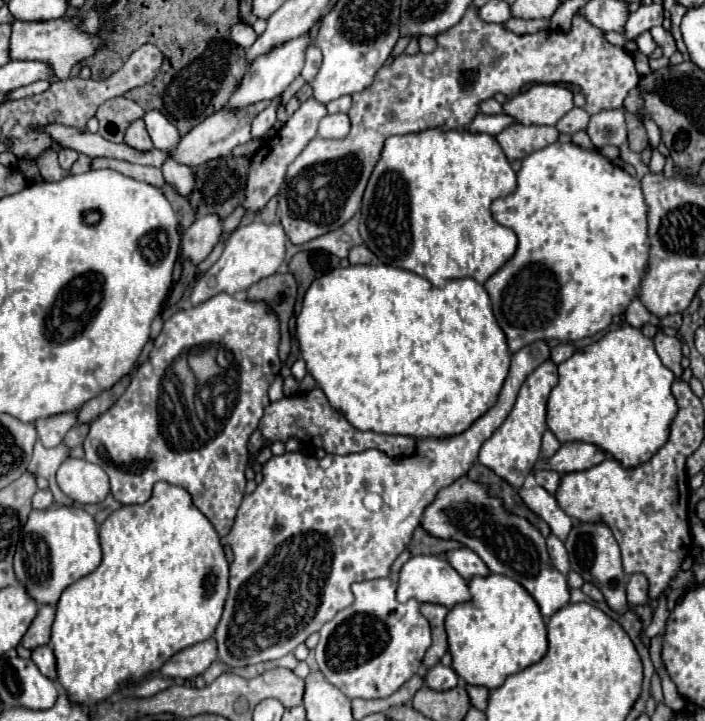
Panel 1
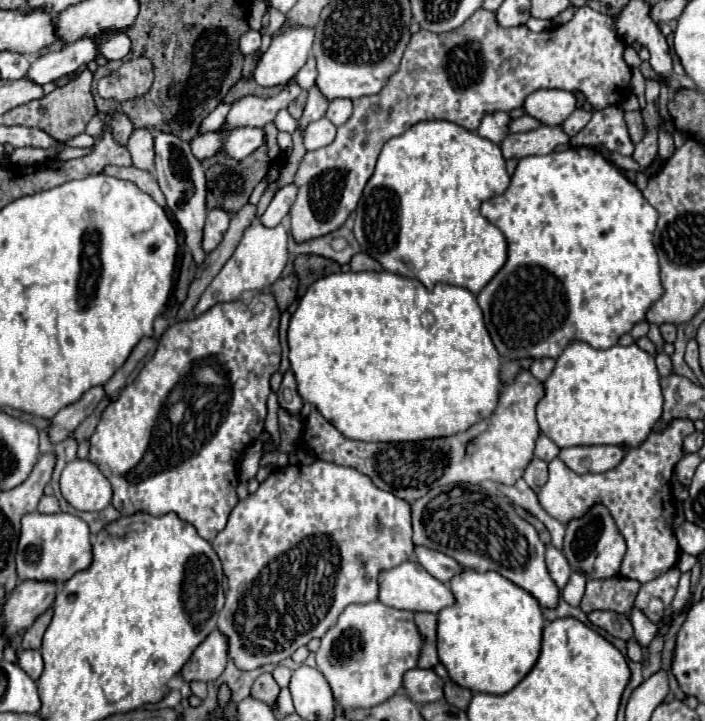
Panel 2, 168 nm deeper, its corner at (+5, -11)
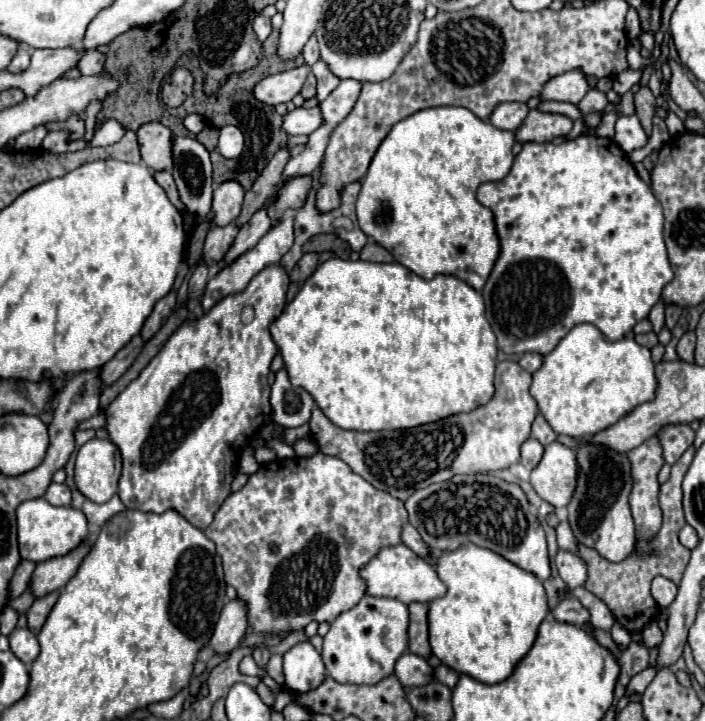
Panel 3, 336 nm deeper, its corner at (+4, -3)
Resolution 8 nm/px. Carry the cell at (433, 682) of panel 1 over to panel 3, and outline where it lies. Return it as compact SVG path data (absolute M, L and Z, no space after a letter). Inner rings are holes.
M406 652L398 658L394 674L406 688L422 688L424 684L430 684L434 680L434 670L430 668L430 664L422 656L416 656L412 652Z

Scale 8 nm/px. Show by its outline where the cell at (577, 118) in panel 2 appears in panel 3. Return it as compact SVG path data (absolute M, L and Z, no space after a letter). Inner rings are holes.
M594 88L594 90L590 90L590 92L584 96L584 100L580 100L578 108L580 108L582 116L586 116L586 114L592 114L592 112L602 112L602 110L606 108L606 104L608 104L606 94L602 94L602 92L598 92L598 90Z

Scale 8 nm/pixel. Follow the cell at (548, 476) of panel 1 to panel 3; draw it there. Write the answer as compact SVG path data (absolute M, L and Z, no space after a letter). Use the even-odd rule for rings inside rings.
M528 438L524 444L522 444L522 458L520 458L520 462L528 468L528 470L532 470L532 468L536 468L536 464L540 462L540 456L544 454L544 446L538 442L538 440L534 440L534 438Z

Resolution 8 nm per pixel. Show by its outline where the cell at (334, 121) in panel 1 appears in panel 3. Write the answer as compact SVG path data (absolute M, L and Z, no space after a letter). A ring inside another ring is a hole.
M296 108L284 116L284 130L288 134L308 136L324 124L320 108Z

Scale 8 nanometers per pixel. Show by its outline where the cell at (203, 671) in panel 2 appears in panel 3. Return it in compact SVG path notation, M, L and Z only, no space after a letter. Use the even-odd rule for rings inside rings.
M238 598L230 600L222 608L222 614L216 622L216 628L214 628L214 634L208 642L208 646L216 654L230 654L240 644L246 630L248 630L248 622L246 622L244 604Z

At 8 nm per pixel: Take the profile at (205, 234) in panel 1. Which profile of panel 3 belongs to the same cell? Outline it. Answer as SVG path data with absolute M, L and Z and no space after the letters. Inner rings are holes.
M222 182L214 190L214 202L212 202L212 224L216 226L228 226L236 220L240 214L244 198L244 188L238 182Z

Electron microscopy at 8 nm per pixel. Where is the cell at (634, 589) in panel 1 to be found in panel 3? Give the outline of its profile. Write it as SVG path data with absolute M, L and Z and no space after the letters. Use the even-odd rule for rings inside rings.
M656 576L652 580L652 598L656 600L656 604L660 608L670 606L672 600L676 598L676 592L678 592L678 586L672 580L668 580L664 576Z

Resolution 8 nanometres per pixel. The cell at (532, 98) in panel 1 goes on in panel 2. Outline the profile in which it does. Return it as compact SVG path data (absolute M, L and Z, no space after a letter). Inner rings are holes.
M537 90L525 100L525 112L547 126L559 126L575 110L577 98L567 90Z

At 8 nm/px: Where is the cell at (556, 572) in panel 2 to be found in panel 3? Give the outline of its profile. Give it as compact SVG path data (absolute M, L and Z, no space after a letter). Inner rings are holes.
M558 550L556 554L556 568L560 578L566 582L570 590L576 586L582 586L586 580L586 564L582 562L580 556L568 552L568 550Z

